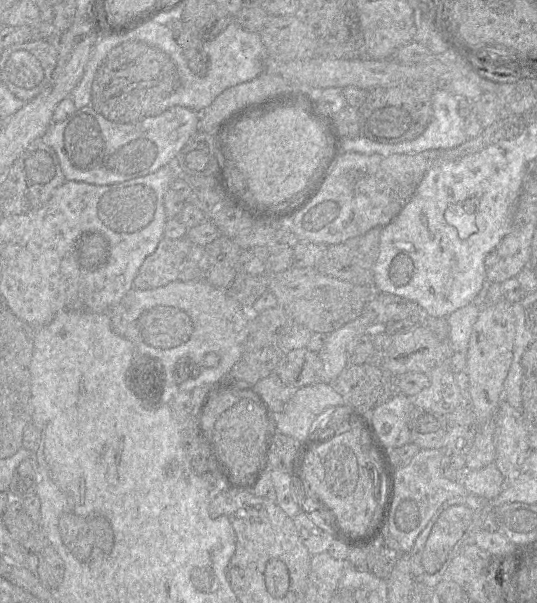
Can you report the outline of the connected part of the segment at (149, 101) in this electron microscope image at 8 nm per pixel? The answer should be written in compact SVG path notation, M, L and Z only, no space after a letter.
M130 40L114 47L102 60L93 79L90 106L106 119L136 123L173 93L180 85L174 60L161 49L140 40Z

